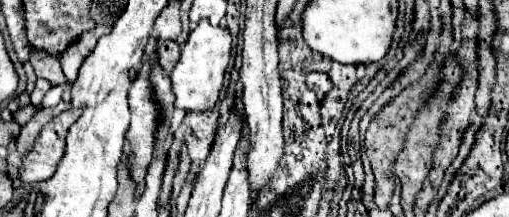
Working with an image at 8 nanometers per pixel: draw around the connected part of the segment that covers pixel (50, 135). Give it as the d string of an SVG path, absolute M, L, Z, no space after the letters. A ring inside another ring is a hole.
M65 110L59 116L55 116L49 124L43 126L31 152L27 152L21 158L21 168L19 168L21 182L31 184L31 182L41 182L53 176L65 150L65 132L69 124L73 124L75 116L77 112L67 118L67 110Z

